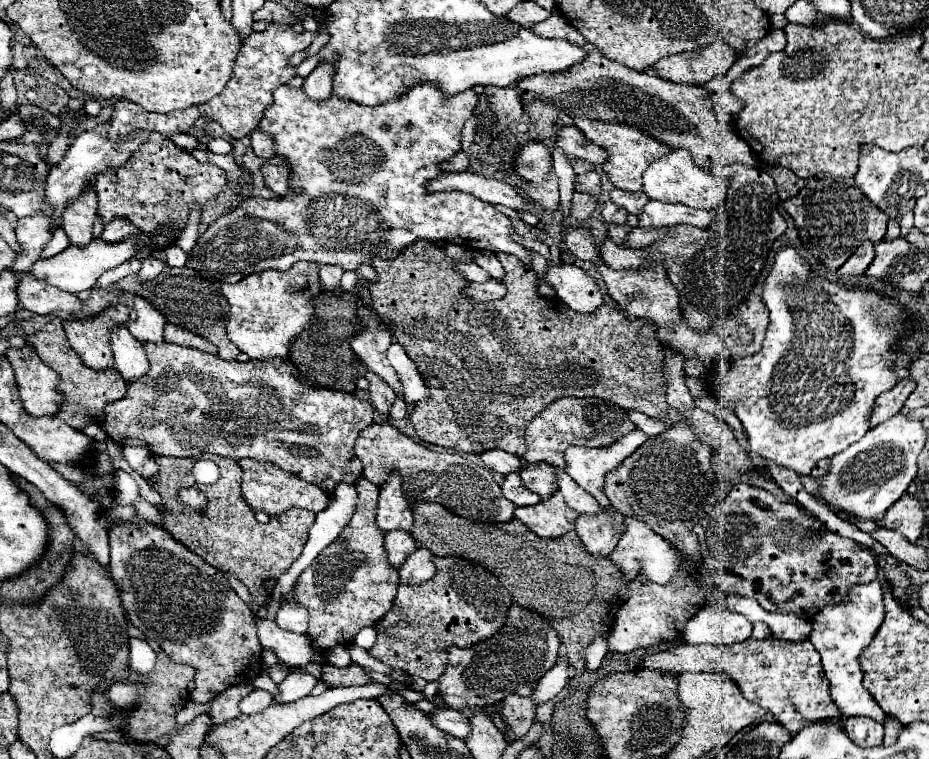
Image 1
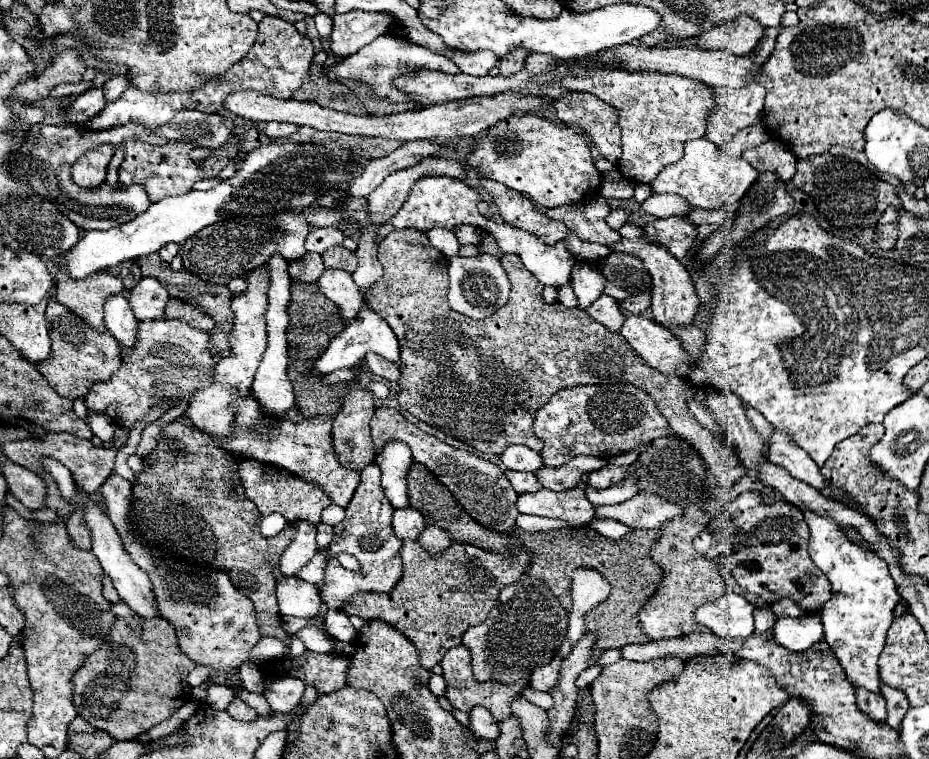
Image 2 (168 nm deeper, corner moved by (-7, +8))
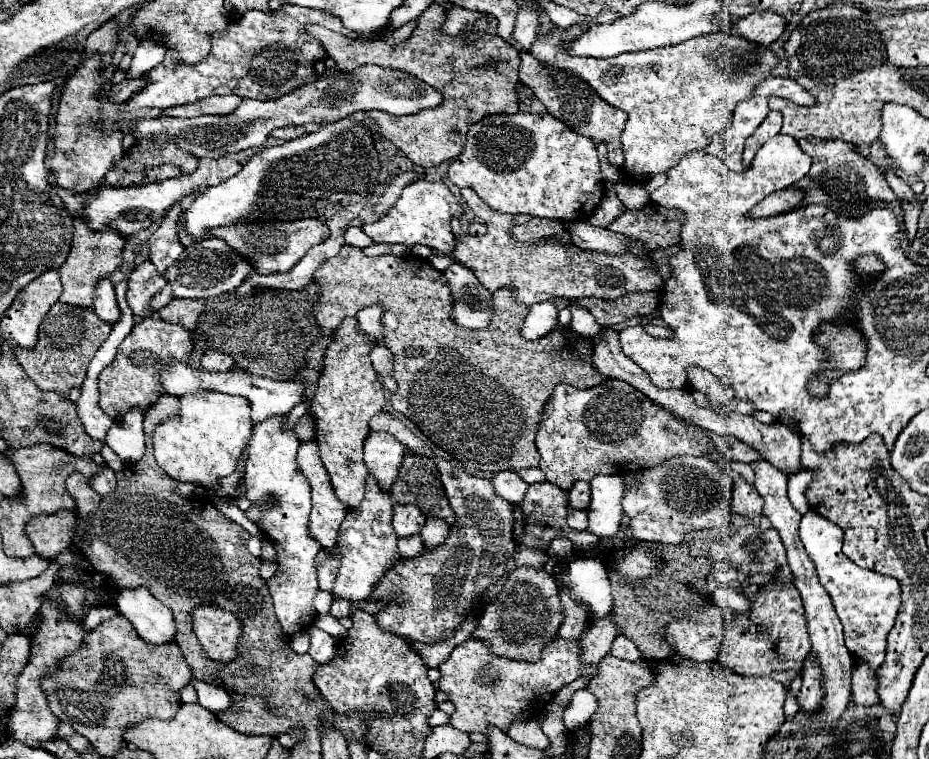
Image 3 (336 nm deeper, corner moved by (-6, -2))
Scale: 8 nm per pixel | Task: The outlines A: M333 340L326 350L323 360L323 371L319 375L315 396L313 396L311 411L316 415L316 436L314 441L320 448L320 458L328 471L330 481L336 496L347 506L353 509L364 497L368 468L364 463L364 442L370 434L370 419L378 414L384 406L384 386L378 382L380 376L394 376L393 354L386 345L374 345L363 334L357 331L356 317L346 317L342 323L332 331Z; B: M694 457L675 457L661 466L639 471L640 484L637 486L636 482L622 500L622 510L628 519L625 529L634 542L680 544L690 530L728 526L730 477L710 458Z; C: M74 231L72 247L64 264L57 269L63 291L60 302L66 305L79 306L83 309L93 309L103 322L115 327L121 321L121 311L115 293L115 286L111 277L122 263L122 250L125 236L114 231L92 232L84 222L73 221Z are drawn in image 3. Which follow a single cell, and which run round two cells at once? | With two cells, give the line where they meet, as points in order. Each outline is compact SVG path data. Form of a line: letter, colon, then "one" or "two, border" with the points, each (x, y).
A: two, border (374, 345), (369, 350), (368, 356), (371, 366), (377, 374)
B: one
C: two, border (108, 278), (104, 278), (96, 286), (93, 309)

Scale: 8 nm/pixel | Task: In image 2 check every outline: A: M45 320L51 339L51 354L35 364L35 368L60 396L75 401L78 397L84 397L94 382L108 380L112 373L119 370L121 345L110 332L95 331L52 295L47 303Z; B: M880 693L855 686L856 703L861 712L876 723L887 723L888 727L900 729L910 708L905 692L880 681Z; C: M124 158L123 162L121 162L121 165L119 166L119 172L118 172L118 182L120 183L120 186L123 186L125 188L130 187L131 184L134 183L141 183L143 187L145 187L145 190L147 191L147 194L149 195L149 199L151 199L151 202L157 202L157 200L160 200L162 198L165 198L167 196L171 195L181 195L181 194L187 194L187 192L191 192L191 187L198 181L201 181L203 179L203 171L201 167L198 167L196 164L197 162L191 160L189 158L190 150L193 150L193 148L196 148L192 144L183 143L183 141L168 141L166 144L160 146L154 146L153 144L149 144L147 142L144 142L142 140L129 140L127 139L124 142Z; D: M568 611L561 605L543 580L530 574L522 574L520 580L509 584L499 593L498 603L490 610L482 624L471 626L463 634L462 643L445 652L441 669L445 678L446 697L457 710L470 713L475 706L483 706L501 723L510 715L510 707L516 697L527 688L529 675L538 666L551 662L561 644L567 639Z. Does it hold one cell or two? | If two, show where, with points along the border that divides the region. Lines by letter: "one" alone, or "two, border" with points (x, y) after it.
A: one
B: two, border (880, 692), (885, 701), (885, 721)
C: one
D: two, border (461, 643), (470, 652), (472, 672), (478, 679), (513, 682), (516, 679), (527, 677)

